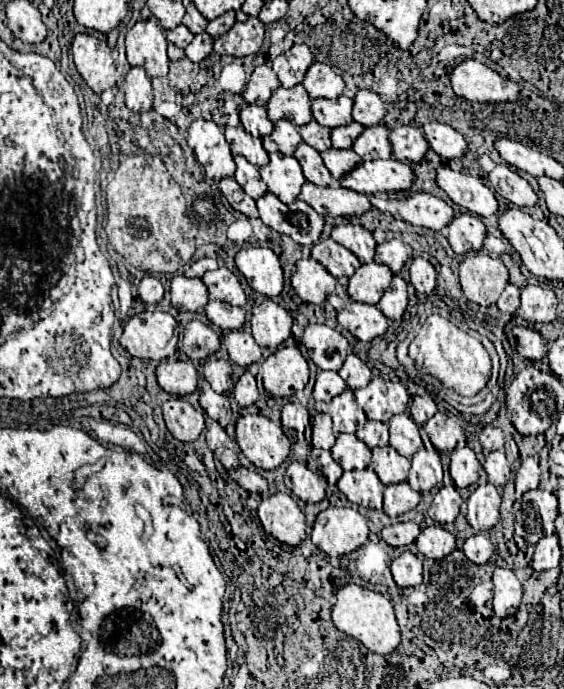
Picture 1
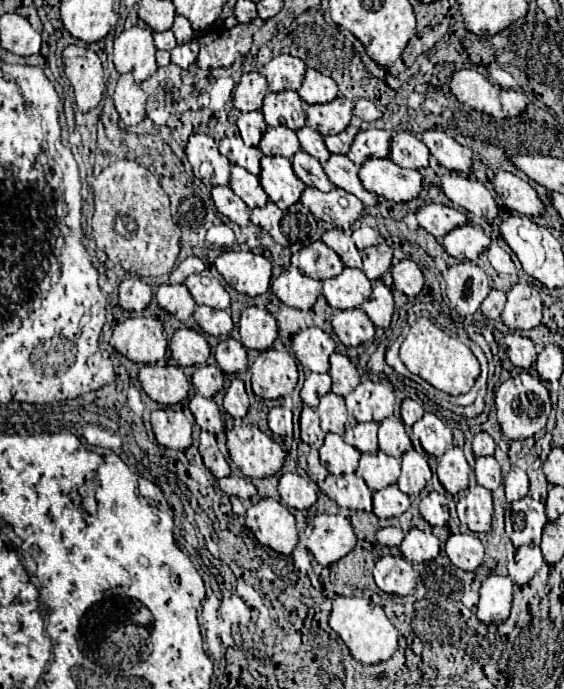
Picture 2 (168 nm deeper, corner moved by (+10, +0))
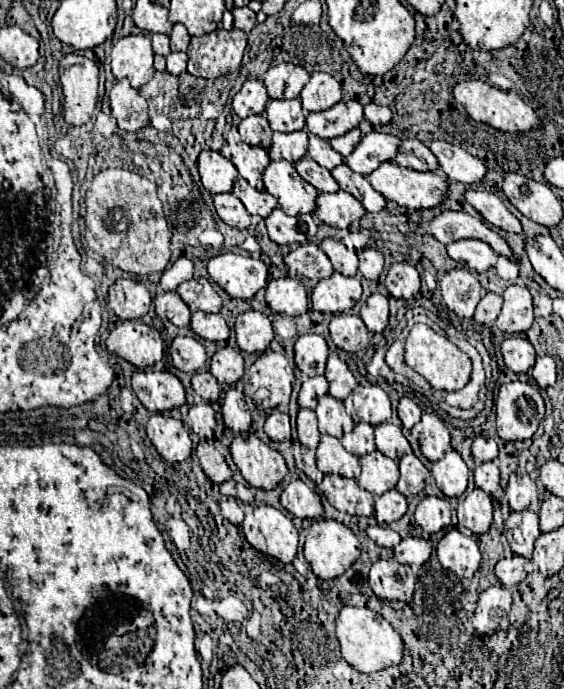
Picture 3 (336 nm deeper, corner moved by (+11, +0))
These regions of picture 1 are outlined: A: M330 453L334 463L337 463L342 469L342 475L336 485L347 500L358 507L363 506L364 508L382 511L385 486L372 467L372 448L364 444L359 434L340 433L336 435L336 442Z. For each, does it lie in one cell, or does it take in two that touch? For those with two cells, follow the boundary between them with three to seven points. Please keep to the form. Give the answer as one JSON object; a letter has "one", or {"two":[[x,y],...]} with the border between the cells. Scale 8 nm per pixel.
{"A":{"two":[[371,462],[361,469],[342,470]]}}

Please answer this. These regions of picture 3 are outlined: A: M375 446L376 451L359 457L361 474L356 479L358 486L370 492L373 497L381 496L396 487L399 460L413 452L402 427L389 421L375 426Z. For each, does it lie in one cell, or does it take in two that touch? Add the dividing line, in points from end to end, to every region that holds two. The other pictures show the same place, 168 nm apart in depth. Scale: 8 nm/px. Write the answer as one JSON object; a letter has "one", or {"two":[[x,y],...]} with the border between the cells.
{"A":{"two":[[376,449],[387,455],[398,461]]}}

